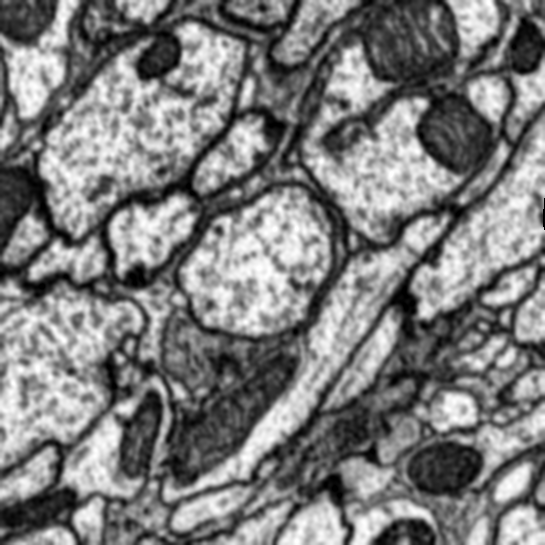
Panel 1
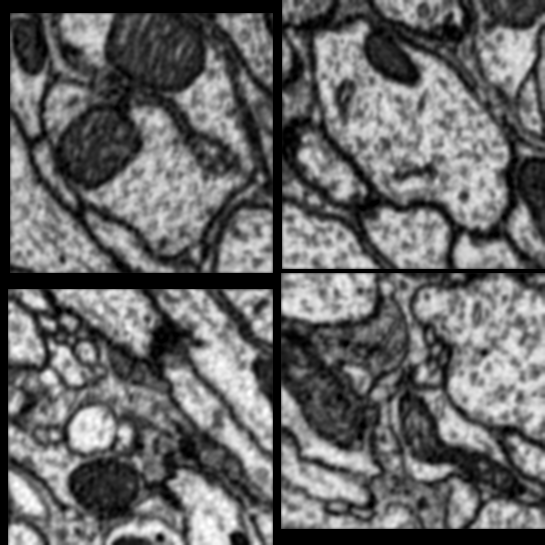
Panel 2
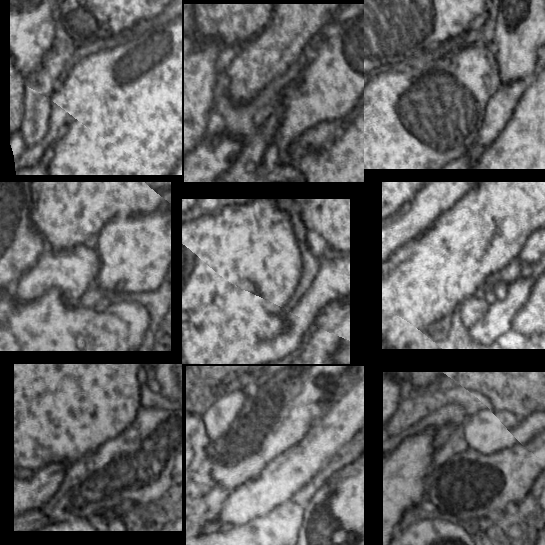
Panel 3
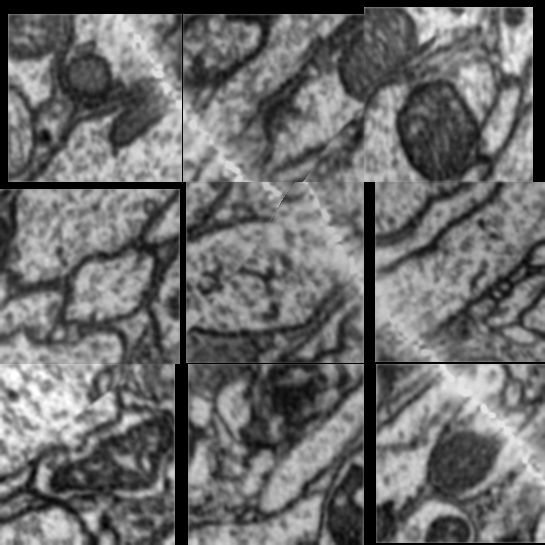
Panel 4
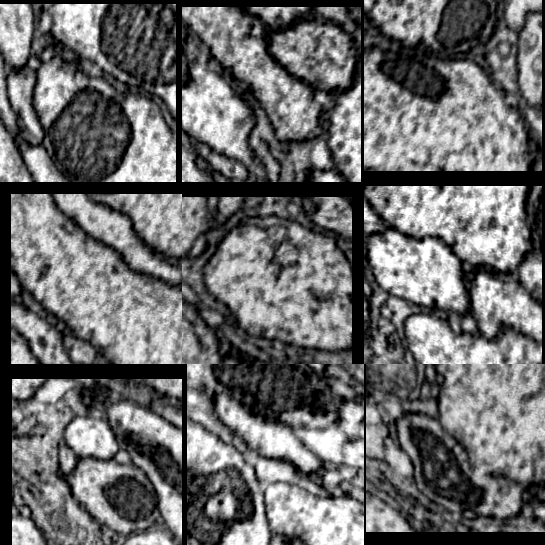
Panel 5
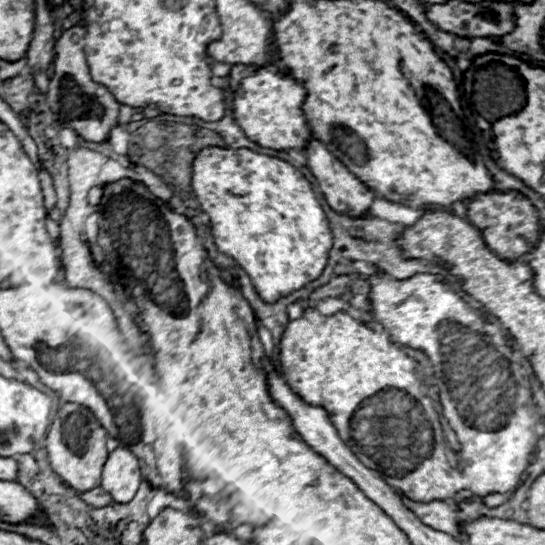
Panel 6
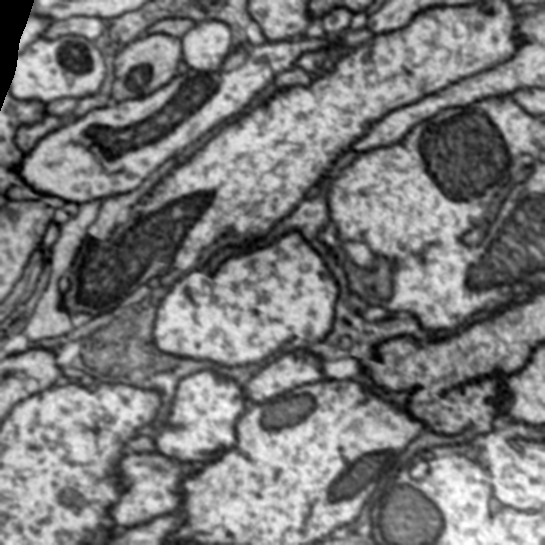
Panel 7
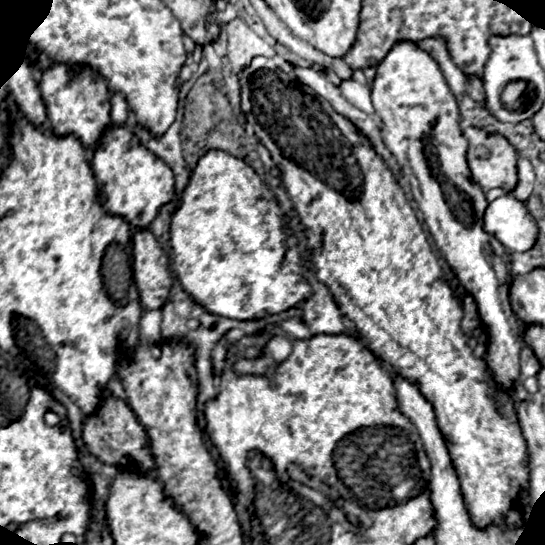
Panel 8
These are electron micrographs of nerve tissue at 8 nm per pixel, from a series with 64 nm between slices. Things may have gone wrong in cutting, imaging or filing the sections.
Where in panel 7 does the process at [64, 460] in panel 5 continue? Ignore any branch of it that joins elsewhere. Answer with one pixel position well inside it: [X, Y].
[176, 27]

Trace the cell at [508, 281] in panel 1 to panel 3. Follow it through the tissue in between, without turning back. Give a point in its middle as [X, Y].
[539, 243]

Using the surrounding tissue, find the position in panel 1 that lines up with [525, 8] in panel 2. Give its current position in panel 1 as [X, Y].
[13, 16]

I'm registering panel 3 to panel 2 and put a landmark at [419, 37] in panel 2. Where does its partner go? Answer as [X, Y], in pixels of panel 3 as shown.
[118, 28]

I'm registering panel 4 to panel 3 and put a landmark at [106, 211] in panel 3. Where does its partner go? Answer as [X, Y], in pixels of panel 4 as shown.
[89, 242]

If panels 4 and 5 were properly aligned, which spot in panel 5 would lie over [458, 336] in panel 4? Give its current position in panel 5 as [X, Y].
[109, 388]

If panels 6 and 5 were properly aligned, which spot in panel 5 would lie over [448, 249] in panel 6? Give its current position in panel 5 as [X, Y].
[287, 110]

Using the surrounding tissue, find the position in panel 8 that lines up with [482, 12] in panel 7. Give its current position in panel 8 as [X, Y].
[521, 509]

